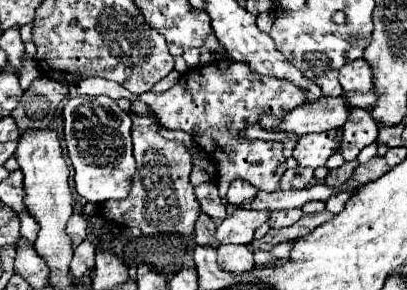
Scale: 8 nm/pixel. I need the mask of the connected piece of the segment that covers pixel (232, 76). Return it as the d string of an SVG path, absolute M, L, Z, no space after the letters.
M221 58L219 62L201 64L195 70L187 70L179 82L167 92L145 92L139 96L159 118L159 124L169 130L183 130L191 134L201 146L201 152L211 156L215 152L215 182L219 196L225 198L229 182L247 180L265 192L279 190L279 178L287 170L283 144L279 141L249 140L243 130L249 124L259 122L263 114L283 118L293 108L307 102L307 90L285 82L275 76L261 76L249 68L247 62L233 62Z

